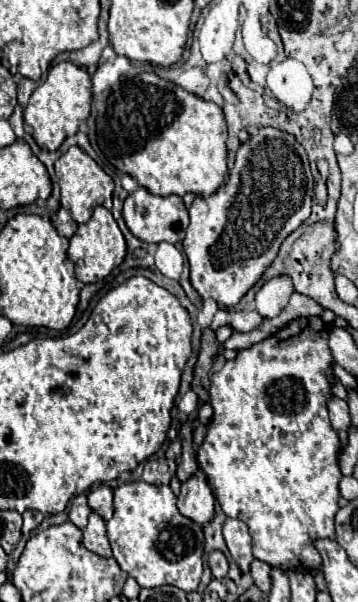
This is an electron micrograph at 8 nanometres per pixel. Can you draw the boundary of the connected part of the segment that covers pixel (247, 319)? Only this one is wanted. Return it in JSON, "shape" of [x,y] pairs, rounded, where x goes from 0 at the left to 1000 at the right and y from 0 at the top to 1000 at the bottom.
{"shape":[[[612,515],[589,535],[589,545],[606,548],[612,542],[623,538],[640,538],[651,542],[651,548],[701,548],[701,545],[718,545],[729,538],[729,525],[707,515]]]}

